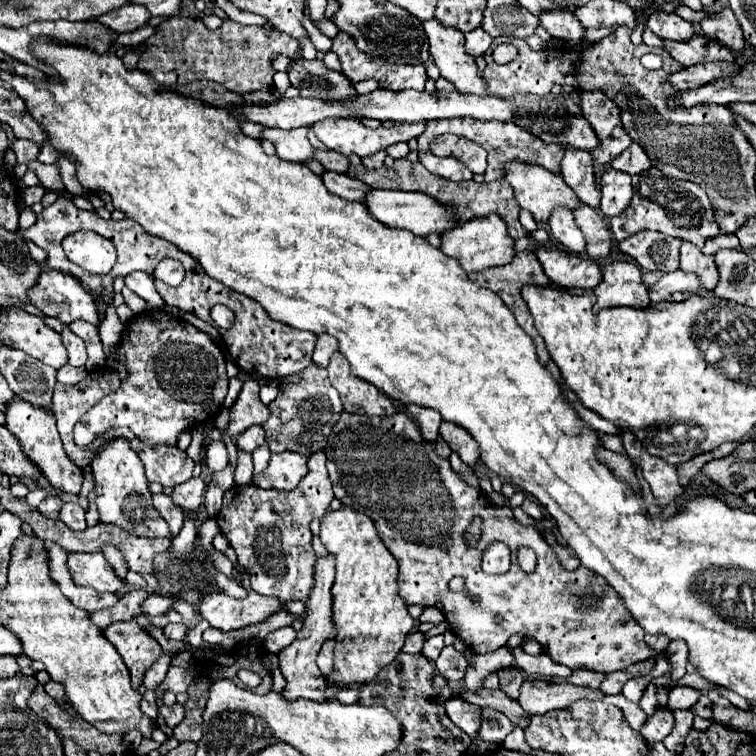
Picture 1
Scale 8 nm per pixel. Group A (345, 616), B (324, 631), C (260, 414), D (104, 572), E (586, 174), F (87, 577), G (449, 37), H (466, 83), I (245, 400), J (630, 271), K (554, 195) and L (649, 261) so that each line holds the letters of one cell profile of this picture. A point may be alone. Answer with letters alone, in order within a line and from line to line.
A
B
C I
D F
E
G H
J
K
L

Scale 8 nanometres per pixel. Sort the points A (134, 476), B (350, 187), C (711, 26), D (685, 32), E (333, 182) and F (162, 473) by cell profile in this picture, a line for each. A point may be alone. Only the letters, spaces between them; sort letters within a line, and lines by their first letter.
A
B E
C
D
F

